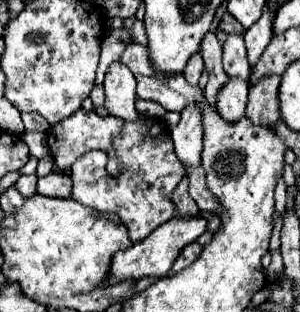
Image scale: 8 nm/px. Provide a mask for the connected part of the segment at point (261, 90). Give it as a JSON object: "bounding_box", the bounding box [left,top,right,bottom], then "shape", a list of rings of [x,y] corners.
{"bounding_box":[246,77,280,125],"shape":[[[266,77],[258,85],[250,87],[246,117],[254,125],[276,125],[280,119],[280,101],[278,101],[280,77]]]}

